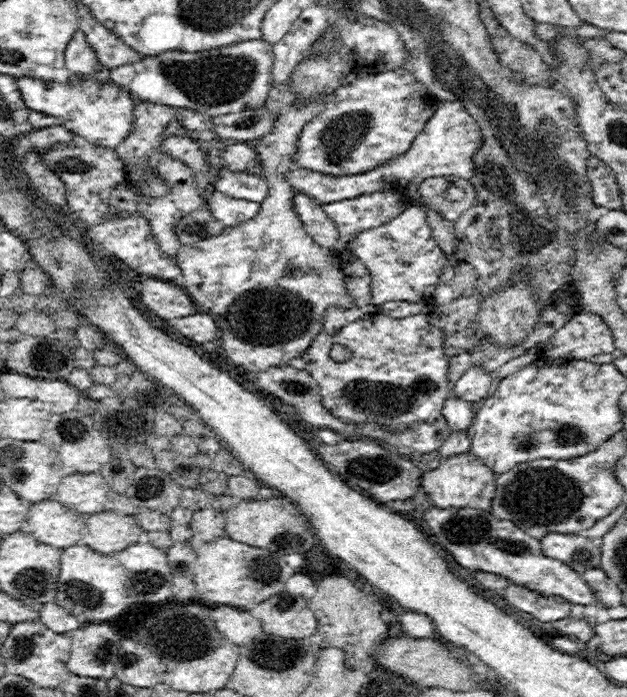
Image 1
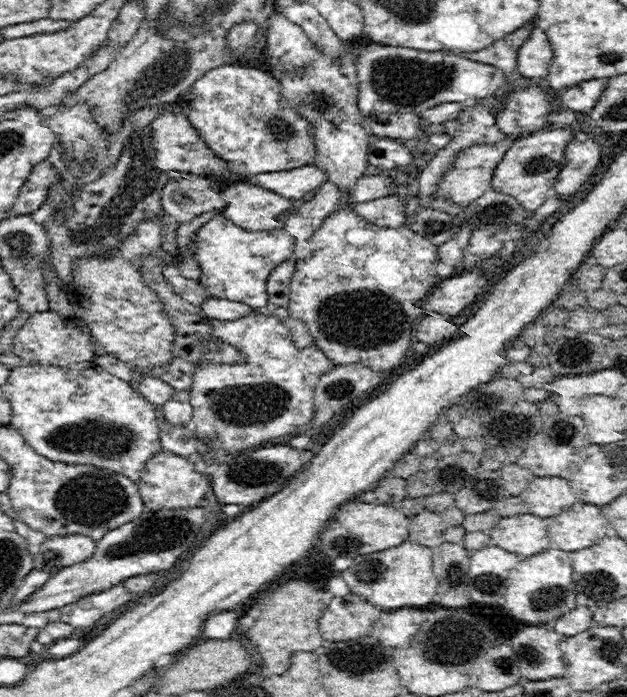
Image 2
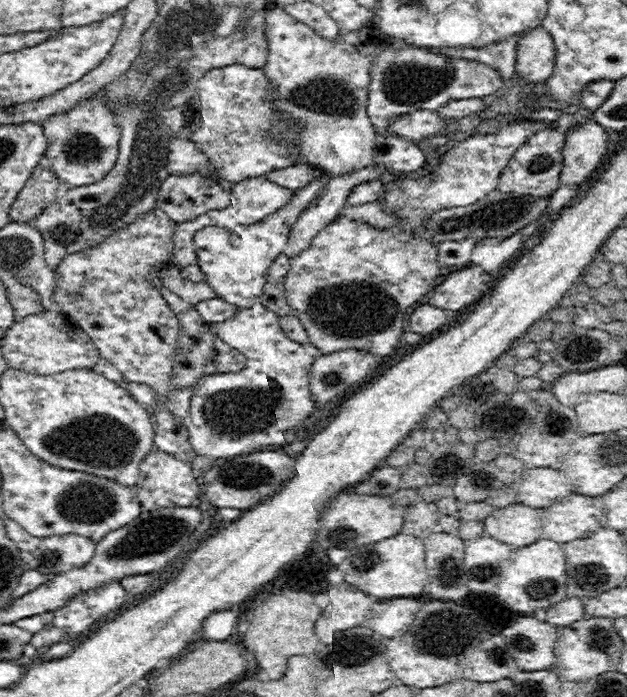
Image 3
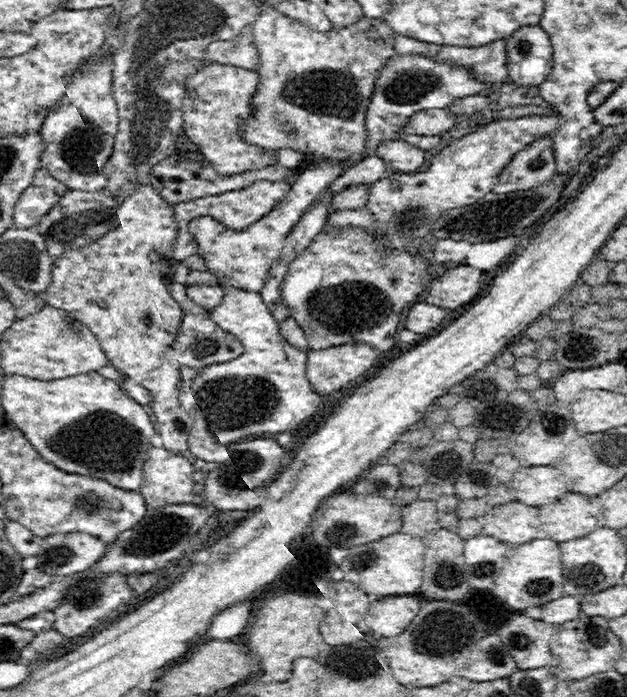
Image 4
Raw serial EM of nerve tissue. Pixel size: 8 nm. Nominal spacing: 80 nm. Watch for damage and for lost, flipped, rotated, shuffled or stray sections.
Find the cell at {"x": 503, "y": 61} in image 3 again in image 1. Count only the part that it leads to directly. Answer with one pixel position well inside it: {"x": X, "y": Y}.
{"x": 111, "y": 54}

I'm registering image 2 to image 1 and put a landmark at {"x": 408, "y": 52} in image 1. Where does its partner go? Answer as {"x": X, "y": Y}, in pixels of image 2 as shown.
{"x": 212, "y": 49}

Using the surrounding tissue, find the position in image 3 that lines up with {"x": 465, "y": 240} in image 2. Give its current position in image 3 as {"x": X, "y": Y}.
{"x": 470, "y": 237}

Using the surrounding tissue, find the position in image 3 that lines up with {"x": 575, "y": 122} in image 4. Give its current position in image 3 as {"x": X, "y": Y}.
{"x": 578, "y": 123}

